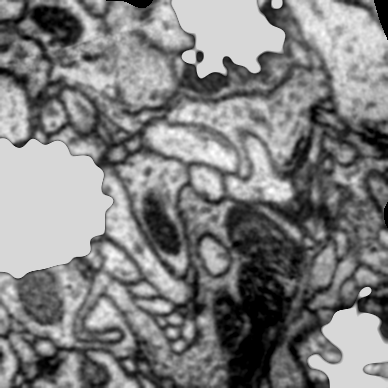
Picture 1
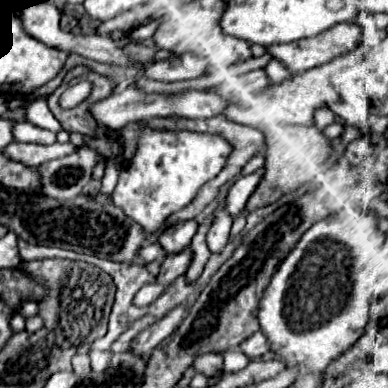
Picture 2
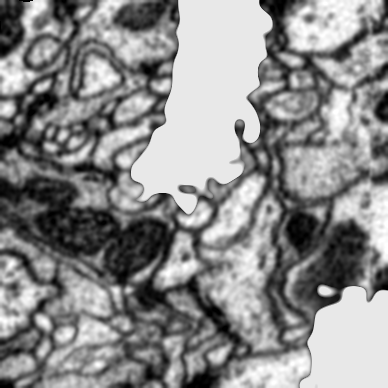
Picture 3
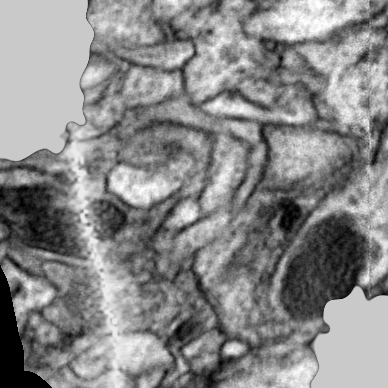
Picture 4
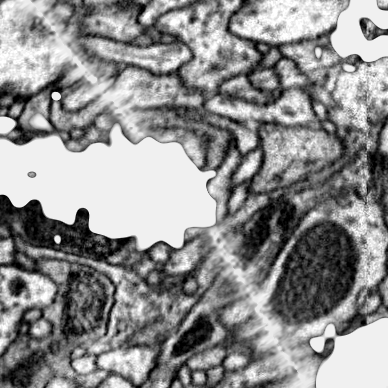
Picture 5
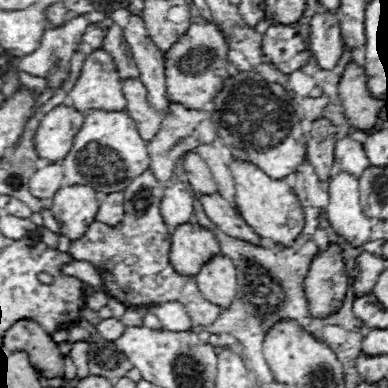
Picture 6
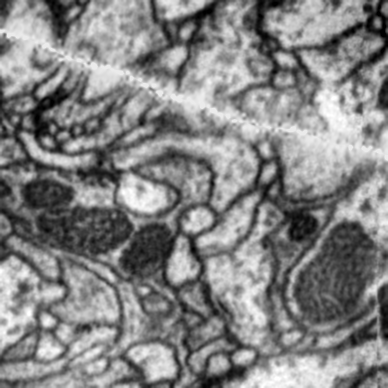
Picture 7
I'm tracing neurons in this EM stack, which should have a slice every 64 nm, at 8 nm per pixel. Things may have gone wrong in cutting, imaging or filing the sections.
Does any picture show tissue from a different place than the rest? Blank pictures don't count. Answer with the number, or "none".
6

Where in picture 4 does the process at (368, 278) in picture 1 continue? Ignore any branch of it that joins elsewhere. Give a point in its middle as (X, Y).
(47, 335)

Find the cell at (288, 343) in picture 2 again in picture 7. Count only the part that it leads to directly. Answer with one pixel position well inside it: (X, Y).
(364, 246)

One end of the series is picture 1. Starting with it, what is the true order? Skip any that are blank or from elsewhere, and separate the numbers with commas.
1, 3, 7, 4, 5, 2

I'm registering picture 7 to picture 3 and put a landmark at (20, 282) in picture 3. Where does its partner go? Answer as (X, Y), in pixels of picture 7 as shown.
(27, 284)

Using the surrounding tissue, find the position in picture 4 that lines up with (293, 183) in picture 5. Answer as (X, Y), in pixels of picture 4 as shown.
(295, 181)

